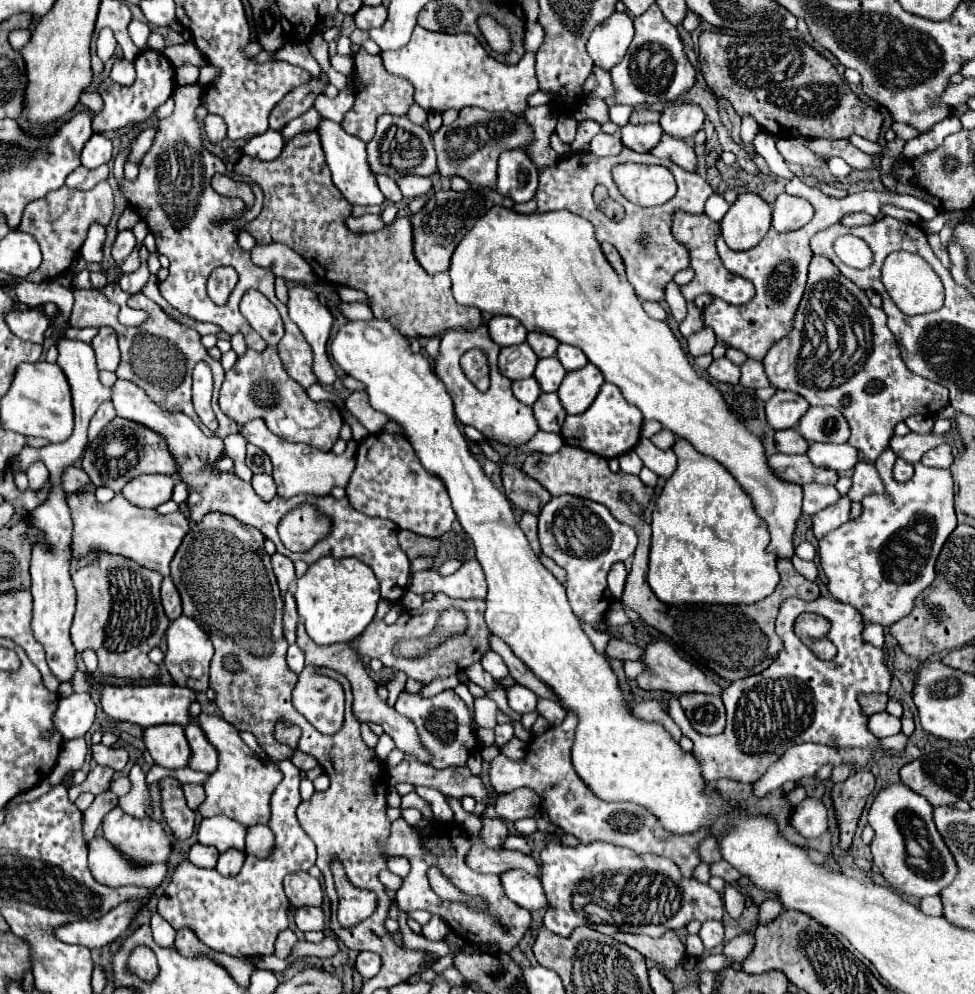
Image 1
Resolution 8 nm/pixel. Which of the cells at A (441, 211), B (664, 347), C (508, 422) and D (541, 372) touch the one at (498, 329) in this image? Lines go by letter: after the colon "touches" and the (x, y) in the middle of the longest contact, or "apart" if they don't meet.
A: apart
B: touches (515, 318)
C: touches (491, 337)
D: apart

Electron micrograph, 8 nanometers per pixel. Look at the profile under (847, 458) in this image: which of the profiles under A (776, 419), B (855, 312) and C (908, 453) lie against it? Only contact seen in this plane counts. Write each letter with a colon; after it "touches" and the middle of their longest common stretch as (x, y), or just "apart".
A: apart
B: touches (854, 447)
C: apart

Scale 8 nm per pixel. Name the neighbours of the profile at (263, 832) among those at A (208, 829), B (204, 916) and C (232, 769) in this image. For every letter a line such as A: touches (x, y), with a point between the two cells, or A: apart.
A: touches (244, 838)
B: touches (272, 846)
C: touches (257, 824)

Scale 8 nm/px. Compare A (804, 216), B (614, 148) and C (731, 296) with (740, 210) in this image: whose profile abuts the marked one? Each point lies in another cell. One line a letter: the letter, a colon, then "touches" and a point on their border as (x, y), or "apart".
A: touches (771, 216)
B: apart
C: touches (719, 228)

